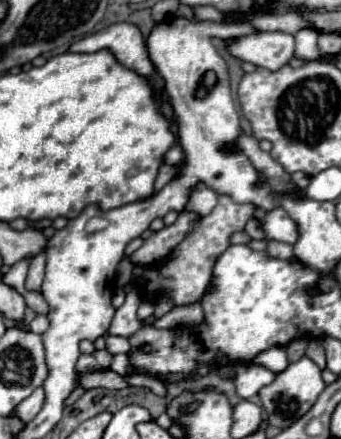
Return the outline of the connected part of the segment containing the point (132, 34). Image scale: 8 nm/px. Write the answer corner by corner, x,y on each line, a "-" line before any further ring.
117,23
99,33
93,33
93,35
87,35
87,37
75,41
69,47
69,51
93,53
99,49
109,49
119,59
119,63
123,63
129,69
135,69
141,75
151,77
157,83
157,87
163,89
163,79
159,77
153,63
149,61
149,55
147,55
147,49
143,47
143,43
145,43
145,39
135,25

